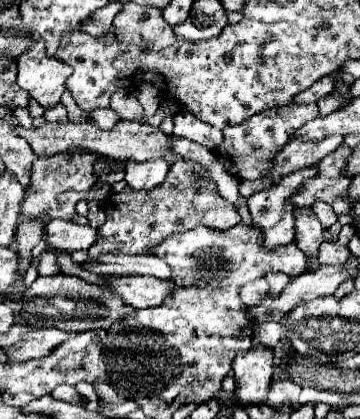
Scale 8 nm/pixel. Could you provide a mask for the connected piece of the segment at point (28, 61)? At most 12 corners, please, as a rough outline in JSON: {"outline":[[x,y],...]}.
{"outline":[[41,41],[19,55],[17,85],[49,109],[71,69]]}

